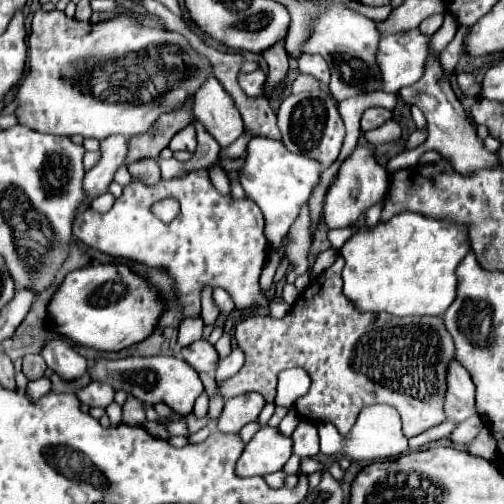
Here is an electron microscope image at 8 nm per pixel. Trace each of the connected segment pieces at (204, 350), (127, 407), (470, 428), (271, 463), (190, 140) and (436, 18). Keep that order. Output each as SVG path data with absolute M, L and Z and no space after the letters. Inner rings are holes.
M197 340L181 350L181 356L201 374L201 372L215 372L219 354L207 340Z
M127 396L123 404L123 424L141 426L143 422L145 422L145 402L139 402L139 398Z
M471 416L471 418L467 418L465 422L461 422L461 424L455 426L455 430L451 432L449 440L451 440L453 444L457 444L457 446L465 446L467 442L471 442L471 440L479 434L481 428L483 428L481 420L479 420L477 416Z
M263 426L237 460L237 476L265 476L277 472L291 458L291 438L283 436L277 428Z
M189 124L185 126L181 132L177 132L173 136L173 140L169 142L169 150L171 152L177 152L177 150L187 150L187 152L195 152L195 146L197 146L197 132L195 132L195 126Z
M434 14L419 25L419 30L427 36L432 36L442 26L443 21L444 15Z

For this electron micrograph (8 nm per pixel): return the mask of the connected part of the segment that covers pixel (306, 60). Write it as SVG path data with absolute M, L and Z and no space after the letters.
M301 54L299 56L299 70L303 74L315 76L321 84L329 84L329 66L321 54Z

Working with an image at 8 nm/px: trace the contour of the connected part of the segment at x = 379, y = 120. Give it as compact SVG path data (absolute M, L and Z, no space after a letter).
M367 108L363 118L361 118L361 130L367 132L367 130L373 130L373 128L379 128L389 118L391 118L391 112L385 110L385 108Z

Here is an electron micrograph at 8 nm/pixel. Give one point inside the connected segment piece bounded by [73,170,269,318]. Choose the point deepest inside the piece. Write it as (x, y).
(217, 241)

